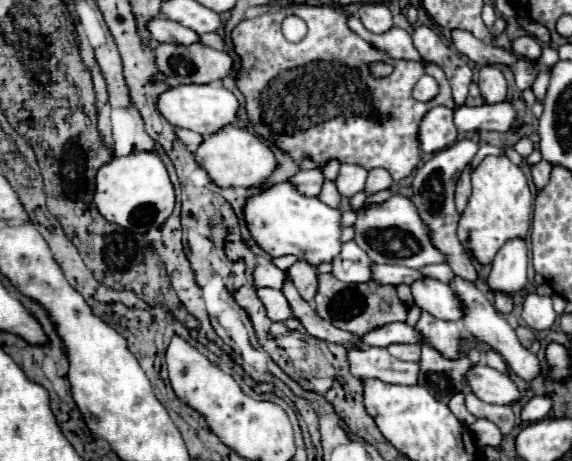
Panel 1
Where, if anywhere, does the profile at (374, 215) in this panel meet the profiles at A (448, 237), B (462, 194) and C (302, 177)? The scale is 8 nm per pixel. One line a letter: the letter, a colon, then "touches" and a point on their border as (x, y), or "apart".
A: touches (427, 229)
B: apart
C: apart

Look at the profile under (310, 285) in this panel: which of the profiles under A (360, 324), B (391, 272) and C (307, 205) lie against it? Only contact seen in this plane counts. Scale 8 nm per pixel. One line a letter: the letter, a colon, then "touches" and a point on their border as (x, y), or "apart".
A: touches (317, 287)
B: apart
C: touches (306, 260)

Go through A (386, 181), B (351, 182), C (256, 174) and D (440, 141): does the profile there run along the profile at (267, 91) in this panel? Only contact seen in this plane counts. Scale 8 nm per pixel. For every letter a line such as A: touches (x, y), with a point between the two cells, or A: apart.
A: touches (386, 170)
B: touches (357, 165)
C: touches (259, 136)
D: touches (422, 120)

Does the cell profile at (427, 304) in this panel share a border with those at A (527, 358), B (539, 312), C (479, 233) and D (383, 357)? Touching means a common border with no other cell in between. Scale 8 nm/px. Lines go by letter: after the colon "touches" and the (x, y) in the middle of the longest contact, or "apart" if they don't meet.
A: touches (458, 298)
B: apart
C: apart
D: apart

